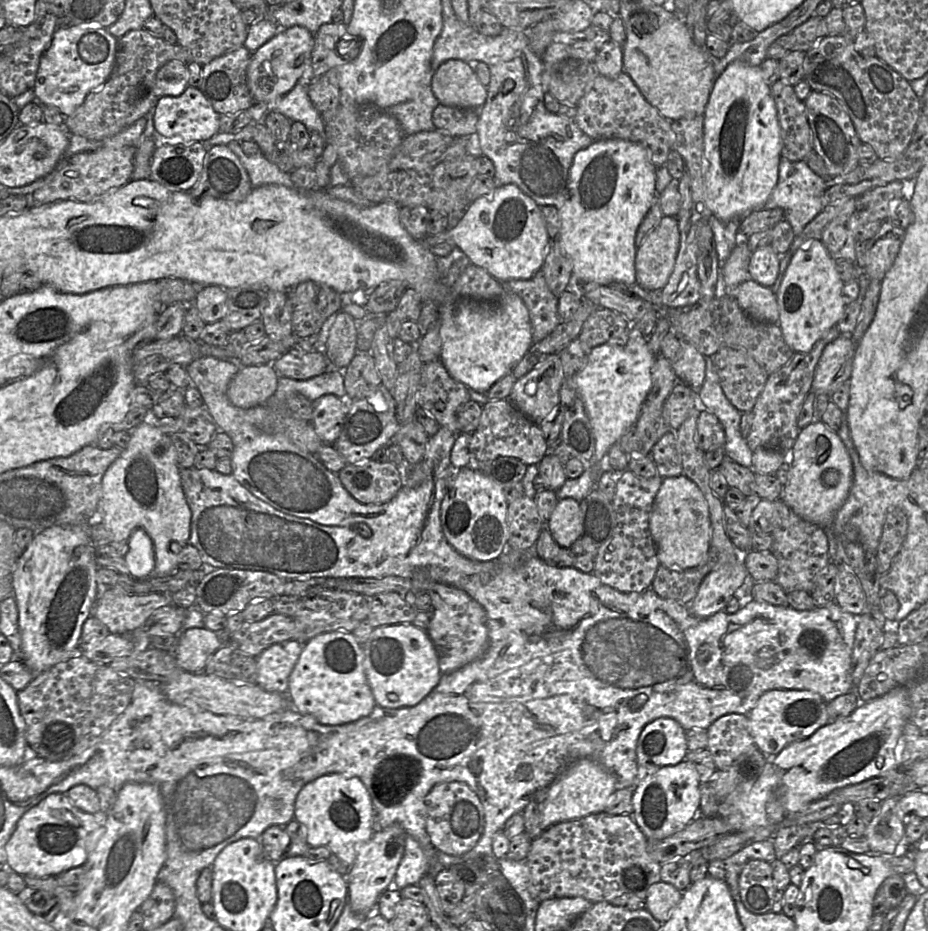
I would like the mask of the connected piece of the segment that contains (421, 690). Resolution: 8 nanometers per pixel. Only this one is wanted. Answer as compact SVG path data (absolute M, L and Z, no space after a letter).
M412 623L374 628L363 644L363 652L365 674L377 706L389 709L414 706L440 681L442 674L435 647L426 630Z

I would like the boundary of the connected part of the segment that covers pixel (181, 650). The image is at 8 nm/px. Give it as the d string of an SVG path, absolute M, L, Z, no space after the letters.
M190 628L178 634L175 658L182 671L200 673L204 670L208 659L223 644L219 633L206 628Z

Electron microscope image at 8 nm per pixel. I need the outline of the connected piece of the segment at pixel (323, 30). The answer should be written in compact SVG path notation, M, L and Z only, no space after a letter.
M329 22L323 24L315 35L314 49L312 51L312 74L313 77L324 75L328 70L334 69L340 64L351 59L340 55L340 50L349 52L349 48L361 44L361 40L347 32L347 25Z

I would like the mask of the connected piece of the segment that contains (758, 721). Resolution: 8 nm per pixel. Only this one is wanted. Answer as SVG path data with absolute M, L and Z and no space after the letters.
M771 689L764 692L748 713L750 733L755 744L766 756L773 757L792 742L806 739L831 719L828 702L807 689Z

